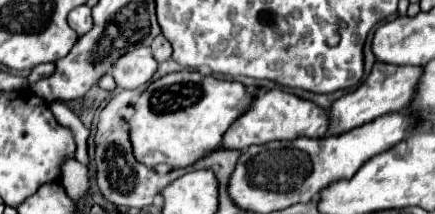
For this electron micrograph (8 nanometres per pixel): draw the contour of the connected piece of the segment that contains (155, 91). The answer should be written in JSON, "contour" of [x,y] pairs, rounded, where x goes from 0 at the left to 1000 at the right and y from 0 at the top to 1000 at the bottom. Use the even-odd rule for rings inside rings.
{"contour":[[[455,332],[391,341],[345,388],[313,481],[313,528],[299,556],[308,724],[340,780],[359,780],[363,762],[437,780],[483,706],[506,696],[510,631],[520,631],[524,593],[570,519],[579,472],[584,444],[547,379],[501,379]]]}

